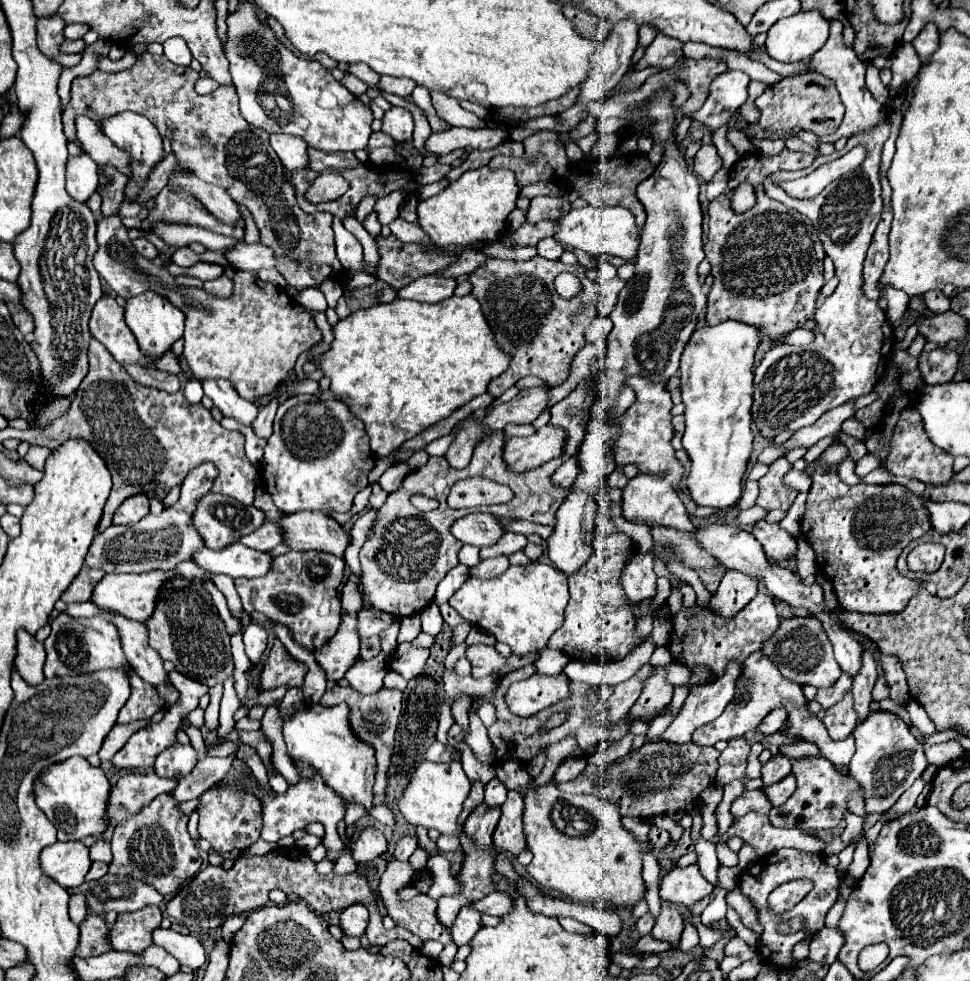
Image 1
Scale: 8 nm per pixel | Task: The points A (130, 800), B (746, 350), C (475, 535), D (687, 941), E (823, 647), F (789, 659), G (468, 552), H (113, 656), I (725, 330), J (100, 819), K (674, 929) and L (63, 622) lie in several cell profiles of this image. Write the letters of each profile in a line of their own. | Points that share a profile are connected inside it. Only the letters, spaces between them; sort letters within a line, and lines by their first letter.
A
B I
C
D
E F
G
H L
J
K

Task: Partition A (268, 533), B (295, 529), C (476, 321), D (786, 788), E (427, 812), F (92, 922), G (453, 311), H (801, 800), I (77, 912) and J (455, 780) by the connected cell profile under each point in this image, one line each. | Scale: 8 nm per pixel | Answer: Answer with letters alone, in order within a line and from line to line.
A
B
C G
D
E J
F
H
I

